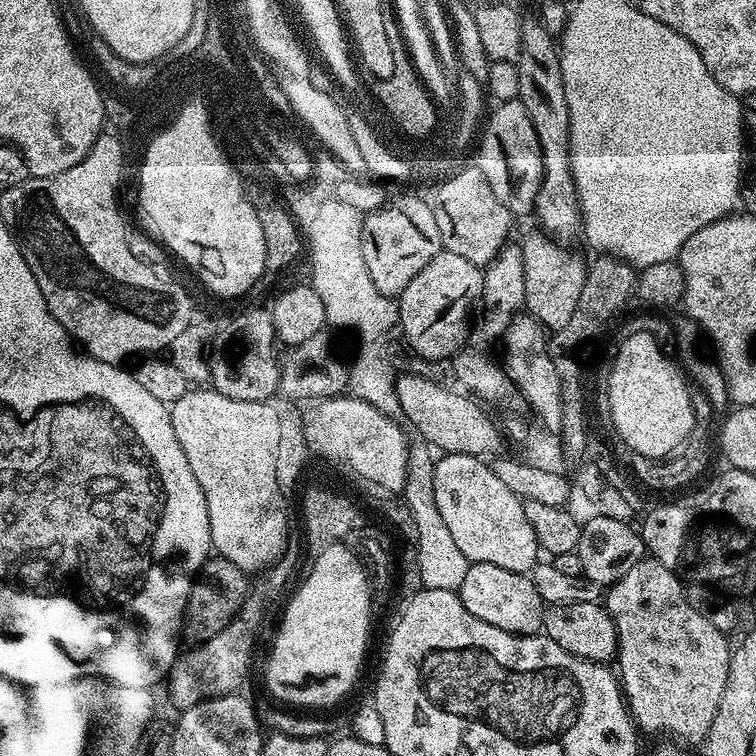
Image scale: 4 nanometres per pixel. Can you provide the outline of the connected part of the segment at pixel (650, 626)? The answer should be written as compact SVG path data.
M642 558L637 564L630 566L630 570L626 570L626 574L622 574L622 578L617 584L611 585L611 587L607 589L606 607L608 613L612 616L613 622L616 624L618 661L620 660L620 672L618 668L618 676L622 681L622 691L632 713L633 721L635 721L643 731L645 728L648 732L665 732L666 735L673 736L673 738L676 739L673 741L679 742L681 745L689 746L688 744L696 744L696 746L700 746L703 745L706 734L710 730L710 722L714 722L714 714L718 714L718 702L722 702L722 690L726 690L733 649L730 647L730 644L728 648L729 637L725 635L725 633L719 632L719 630L708 621L707 615L705 615L701 609L695 608L690 604L685 585L683 583L680 585L680 580L676 576L679 575L677 575L673 569L667 568L662 562L651 558Z

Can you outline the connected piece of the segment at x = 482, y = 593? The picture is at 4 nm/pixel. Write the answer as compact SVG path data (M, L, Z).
M469 563L458 595L474 618L490 626L498 626L518 636L531 636L541 631L546 605L527 575L502 570L502 566L493 564Z

